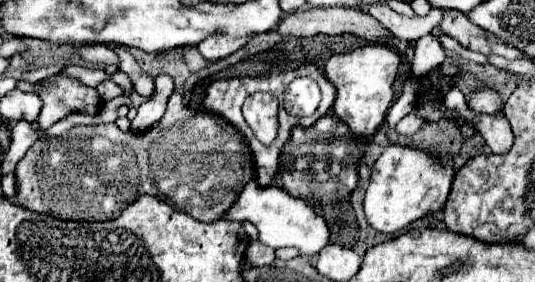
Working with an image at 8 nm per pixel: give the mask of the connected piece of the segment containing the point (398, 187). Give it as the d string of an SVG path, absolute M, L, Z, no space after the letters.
M390 145L372 167L370 185L364 197L364 213L368 223L380 233L394 233L412 221L434 213L448 197L450 181L454 179L454 165L450 159L436 159L426 151Z

